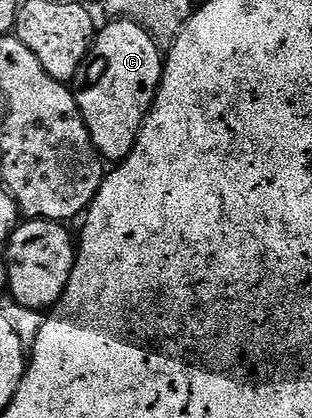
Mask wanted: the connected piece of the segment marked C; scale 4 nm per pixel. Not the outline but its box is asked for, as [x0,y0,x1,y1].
[73,19,164,162]

